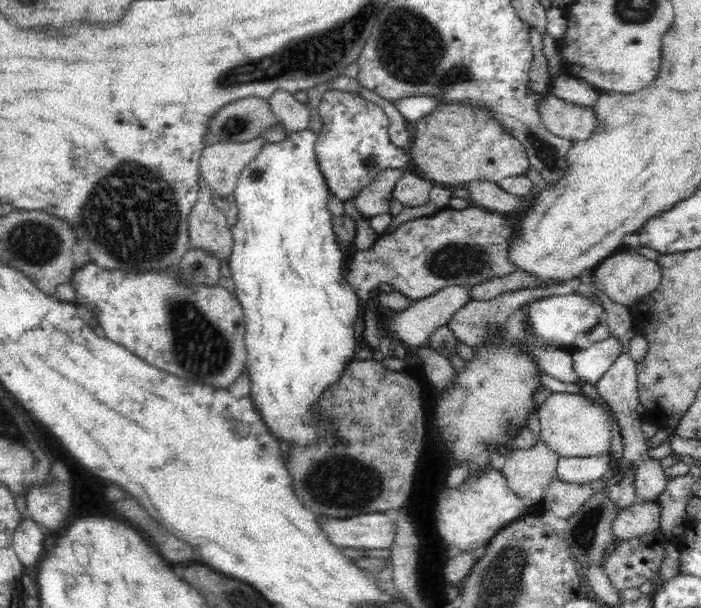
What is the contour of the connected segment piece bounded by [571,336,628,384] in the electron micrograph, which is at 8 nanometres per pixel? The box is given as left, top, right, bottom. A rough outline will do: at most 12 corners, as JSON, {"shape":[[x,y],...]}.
{"shape":[[614,336],[572,349],[574,371],[596,383],[628,351]]}

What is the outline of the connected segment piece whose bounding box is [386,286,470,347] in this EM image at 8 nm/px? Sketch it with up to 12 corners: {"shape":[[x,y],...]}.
{"shape":[[452,286],[397,310],[386,328],[420,347],[469,302]]}

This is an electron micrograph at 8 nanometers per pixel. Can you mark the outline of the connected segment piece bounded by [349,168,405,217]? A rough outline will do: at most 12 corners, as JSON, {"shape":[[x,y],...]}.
{"shape":[[405,168],[382,170],[356,196],[363,217],[388,212],[393,188]]}

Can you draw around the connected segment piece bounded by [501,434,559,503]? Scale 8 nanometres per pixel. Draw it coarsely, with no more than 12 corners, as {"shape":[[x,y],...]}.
{"shape":[[539,434],[501,471],[520,498],[540,503],[559,457]]}

